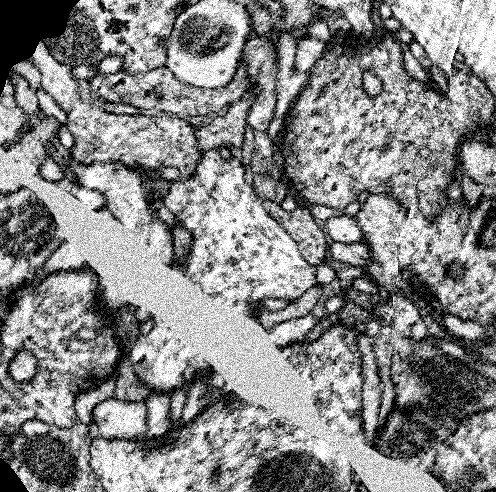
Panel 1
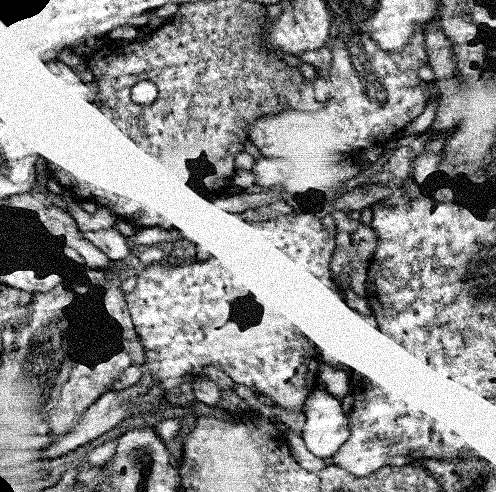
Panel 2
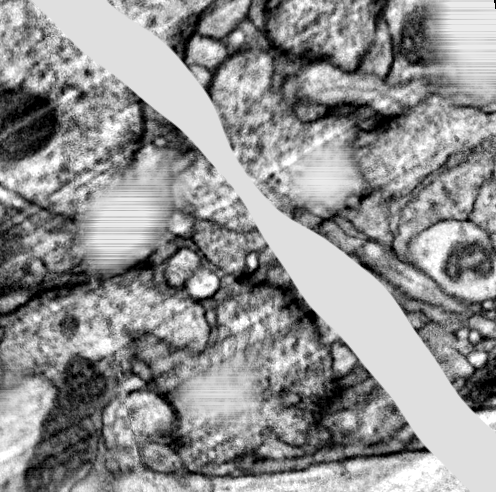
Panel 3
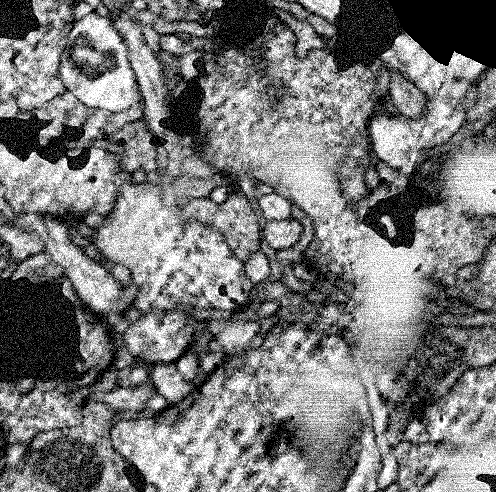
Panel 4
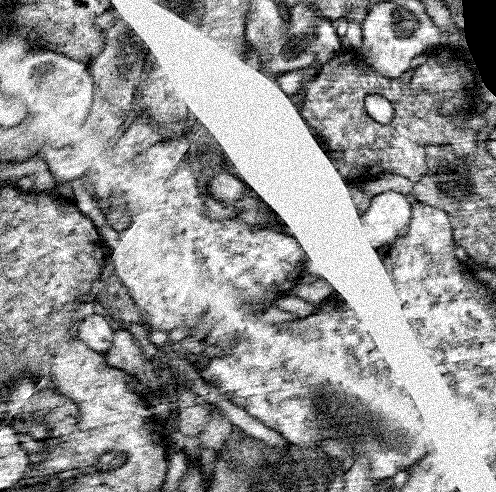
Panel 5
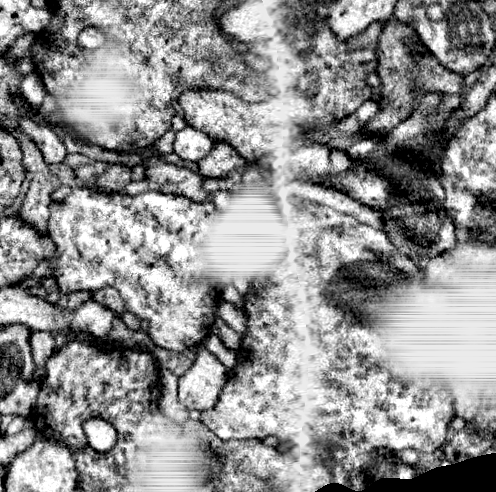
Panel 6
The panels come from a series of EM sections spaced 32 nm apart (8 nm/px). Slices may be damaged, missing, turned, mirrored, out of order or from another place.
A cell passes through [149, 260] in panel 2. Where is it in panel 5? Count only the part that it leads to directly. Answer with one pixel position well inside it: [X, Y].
[104, 187]

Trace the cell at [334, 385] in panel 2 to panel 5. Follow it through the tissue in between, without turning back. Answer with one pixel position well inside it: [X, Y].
[314, 293]

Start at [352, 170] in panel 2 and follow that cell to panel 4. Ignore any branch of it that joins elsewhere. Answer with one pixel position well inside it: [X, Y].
[279, 235]

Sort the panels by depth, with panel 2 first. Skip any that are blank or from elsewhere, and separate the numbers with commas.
2, 5, 6, 1, 3, 4

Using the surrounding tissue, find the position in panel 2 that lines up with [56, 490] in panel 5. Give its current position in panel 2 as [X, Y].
[360, 45]

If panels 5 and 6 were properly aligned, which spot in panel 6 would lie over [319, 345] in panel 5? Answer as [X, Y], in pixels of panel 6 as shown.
[282, 317]

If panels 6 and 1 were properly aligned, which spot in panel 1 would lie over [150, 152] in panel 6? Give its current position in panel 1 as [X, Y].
[307, 206]

